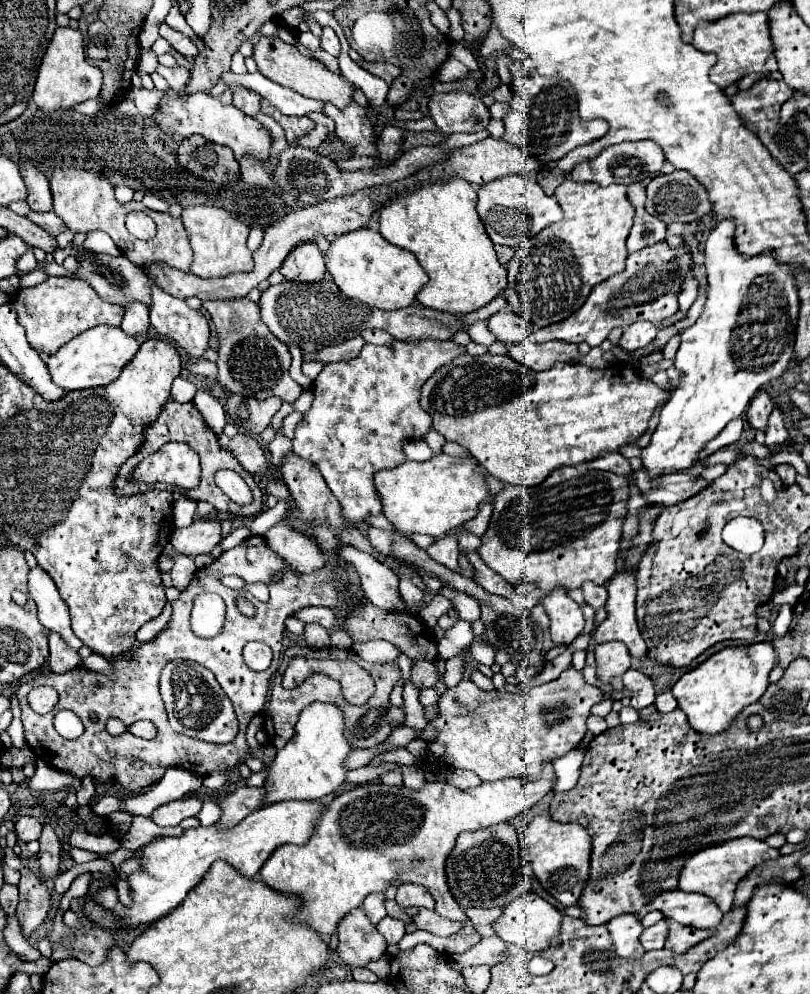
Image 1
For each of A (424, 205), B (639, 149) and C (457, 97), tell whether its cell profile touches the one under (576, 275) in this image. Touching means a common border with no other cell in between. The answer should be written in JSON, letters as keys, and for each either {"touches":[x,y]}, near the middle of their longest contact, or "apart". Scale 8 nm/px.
{"A":{"touches":[507,287]},"B":{"touches":[596,182]},"C":"apart"}

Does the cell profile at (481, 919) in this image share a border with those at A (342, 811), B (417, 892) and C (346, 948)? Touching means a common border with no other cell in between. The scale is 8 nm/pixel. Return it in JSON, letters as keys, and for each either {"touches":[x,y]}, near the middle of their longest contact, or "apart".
{"A":{"touches":[472,923]},"B":"apart","C":"apart"}

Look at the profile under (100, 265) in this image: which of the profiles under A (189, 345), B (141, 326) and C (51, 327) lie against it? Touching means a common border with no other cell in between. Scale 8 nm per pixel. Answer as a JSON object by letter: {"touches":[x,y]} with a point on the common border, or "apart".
{"A":{"touches":[150,295]},"B":{"touches":[137,302]},"C":{"touches":[97,292]}}

